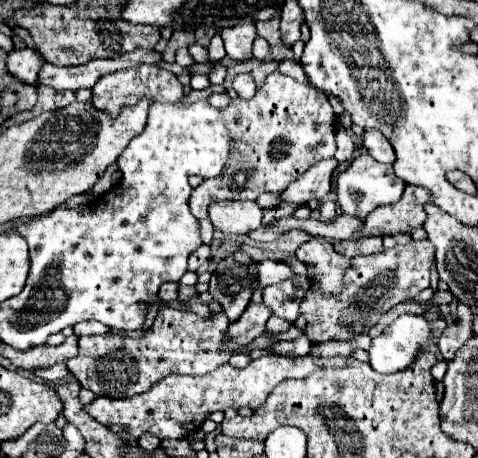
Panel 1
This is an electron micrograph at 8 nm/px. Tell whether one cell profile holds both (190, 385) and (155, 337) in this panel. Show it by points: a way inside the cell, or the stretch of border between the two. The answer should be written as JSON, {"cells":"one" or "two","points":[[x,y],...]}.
{"cells":"two","points":[[146,392],[151,390],[152,386],[156,385],[156,382],[167,378],[170,374],[204,376],[204,374],[212,373],[218,366],[224,364]]}

